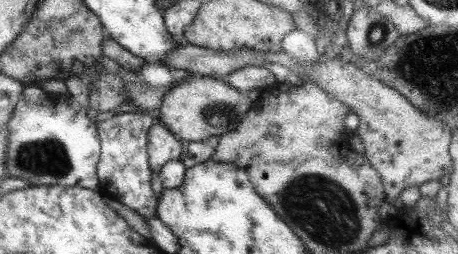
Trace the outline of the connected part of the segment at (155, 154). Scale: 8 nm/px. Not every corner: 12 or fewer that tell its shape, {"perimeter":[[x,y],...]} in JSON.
{"perimeter":[[157,120],[146,134],[149,169],[180,159],[184,143]]}

